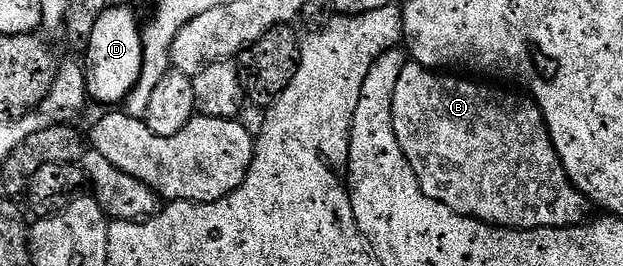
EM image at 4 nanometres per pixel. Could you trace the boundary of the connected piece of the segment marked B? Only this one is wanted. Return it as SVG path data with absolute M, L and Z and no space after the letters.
M410 60L400 72L400 80L396 82L393 104L394 131L412 172L422 185L422 191L428 196L432 196L432 200L442 202L448 208L452 208L457 214L478 218L492 226L506 226L509 230L535 230L545 226L564 230L567 226L583 225L589 219L586 217L589 216L590 210L592 211L592 203L570 181L570 176L550 139L550 129L546 126L546 118L542 115L542 109L539 108L533 97L527 96L525 93L523 93L524 95L509 94L508 91L501 90L498 86L485 86L482 82L469 82L466 78L453 78L450 74L453 73L439 72L437 69L421 66L418 62Z

